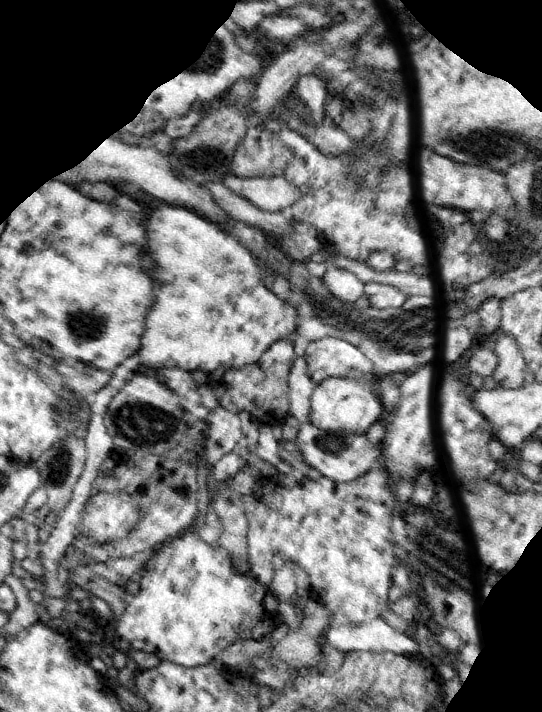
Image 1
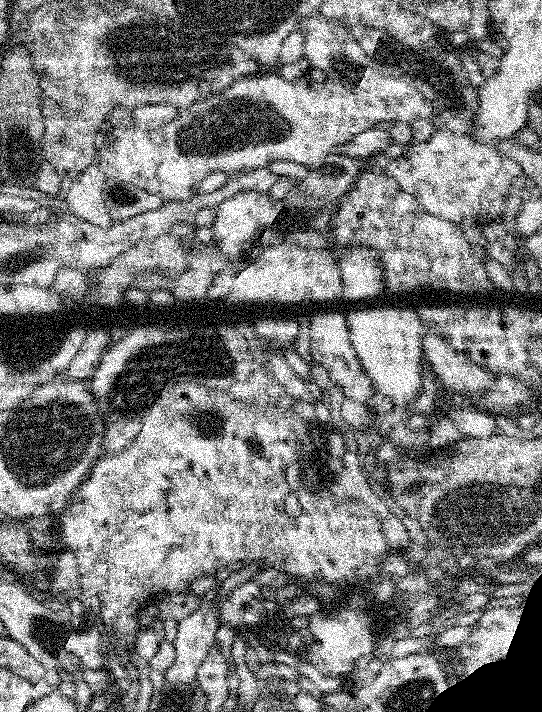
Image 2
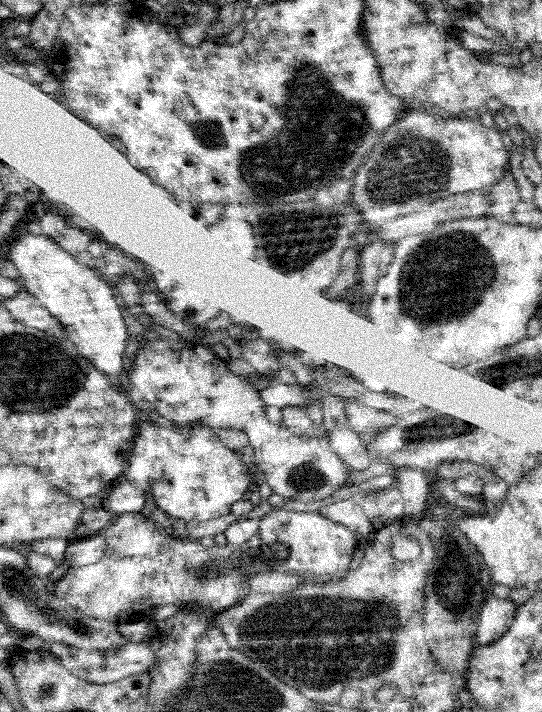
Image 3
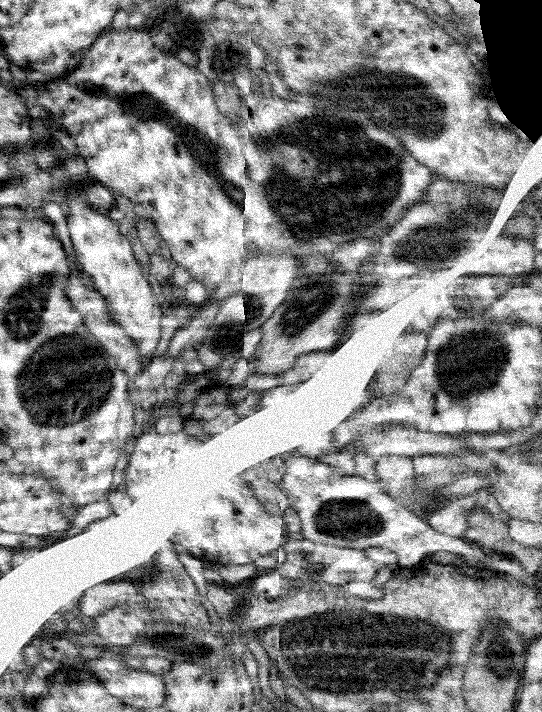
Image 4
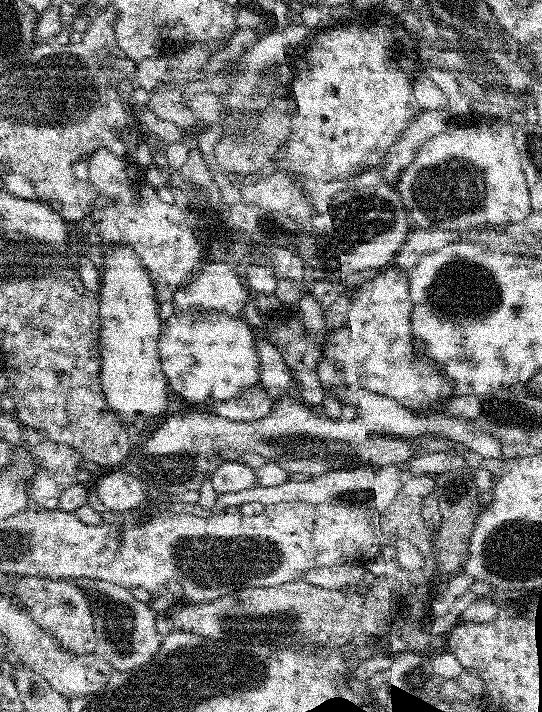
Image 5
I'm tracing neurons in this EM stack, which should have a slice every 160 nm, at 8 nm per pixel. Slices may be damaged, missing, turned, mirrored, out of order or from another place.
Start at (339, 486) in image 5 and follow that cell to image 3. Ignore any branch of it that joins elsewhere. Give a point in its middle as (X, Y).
(350, 514)

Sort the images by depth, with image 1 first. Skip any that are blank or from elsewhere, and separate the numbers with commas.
1, 5, 2, 3, 4

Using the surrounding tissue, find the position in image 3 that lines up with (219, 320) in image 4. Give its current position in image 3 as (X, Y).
(176, 295)

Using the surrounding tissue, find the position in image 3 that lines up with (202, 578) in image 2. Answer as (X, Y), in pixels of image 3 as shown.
(254, 19)

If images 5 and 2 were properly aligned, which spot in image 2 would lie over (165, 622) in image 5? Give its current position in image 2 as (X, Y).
(284, 55)

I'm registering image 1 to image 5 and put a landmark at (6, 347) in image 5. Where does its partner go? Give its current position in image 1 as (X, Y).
(479, 519)

